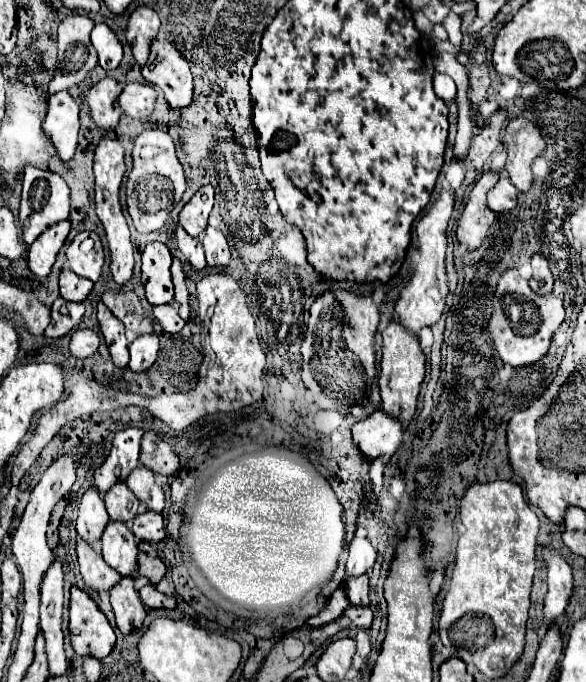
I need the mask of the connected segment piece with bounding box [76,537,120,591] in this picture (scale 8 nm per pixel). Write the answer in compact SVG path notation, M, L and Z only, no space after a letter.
M80 537L76 539L76 553L78 553L78 563L80 563L80 573L84 577L84 583L90 589L96 589L96 591L110 589L120 579L120 575L108 569L108 565L96 553L96 549L88 547L88 543L84 543Z

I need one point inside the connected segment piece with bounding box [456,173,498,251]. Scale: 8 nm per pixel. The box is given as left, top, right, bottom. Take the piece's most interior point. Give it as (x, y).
(476, 219)

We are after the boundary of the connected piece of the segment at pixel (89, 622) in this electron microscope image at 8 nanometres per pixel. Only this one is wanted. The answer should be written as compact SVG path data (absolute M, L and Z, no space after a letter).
M72 587L70 597L70 641L78 657L94 655L96 659L106 657L116 641L116 635L96 605L96 601L80 587Z

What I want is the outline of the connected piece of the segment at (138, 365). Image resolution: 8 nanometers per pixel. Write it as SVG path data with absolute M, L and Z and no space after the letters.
M148 333L148 335L140 335L136 341L130 343L130 363L128 367L132 371L146 371L158 355L158 335L156 333Z

